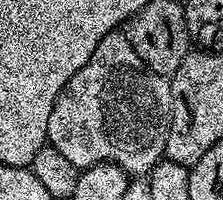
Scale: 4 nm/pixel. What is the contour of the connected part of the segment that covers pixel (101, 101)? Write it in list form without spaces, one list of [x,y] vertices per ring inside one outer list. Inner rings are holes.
[[[117,30],[106,34],[98,46],[94,46],[94,54],[90,54],[90,62],[66,82],[62,94],[58,94],[58,102],[54,102],[54,110],[50,110],[47,143],[54,150],[59,150],[69,162],[74,162],[78,169],[86,169],[95,164],[116,164],[133,177],[140,178],[151,172],[157,162],[165,159],[166,134],[168,123],[172,117],[172,86],[165,77],[150,70],[134,54],[134,46],[130,46],[127,31]]]

